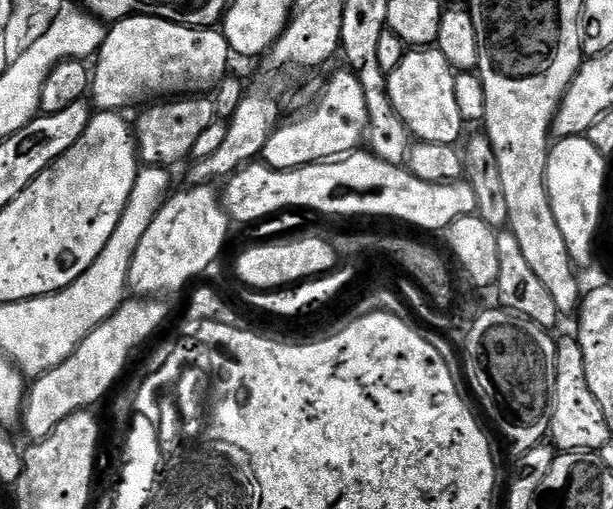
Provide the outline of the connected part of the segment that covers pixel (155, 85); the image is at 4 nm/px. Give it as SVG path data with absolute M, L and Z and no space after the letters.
M129 16L126 20L119 20L113 25L106 33L106 40L102 44L102 48L99 50L96 63L92 68L92 104L95 109L103 112L116 112L119 110L127 110L133 104L137 106L145 105L147 102L158 102L163 98L189 98L195 94L206 94L210 91L217 89L218 85L226 79L228 75L228 69L230 60L232 61L232 53L230 50L230 44L226 41L225 35L221 31L214 28L190 28L186 24L177 24L171 20L165 20L164 18L156 18L155 16Z

